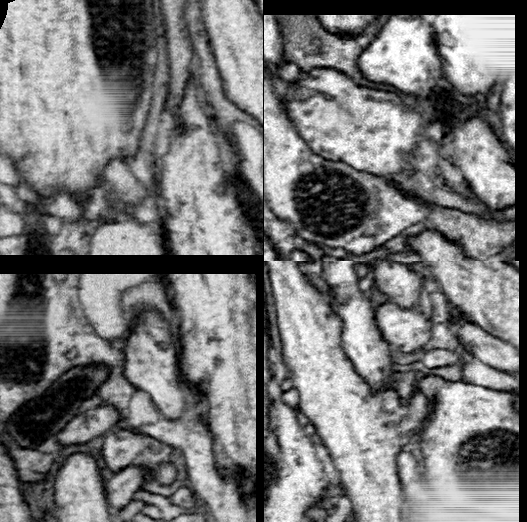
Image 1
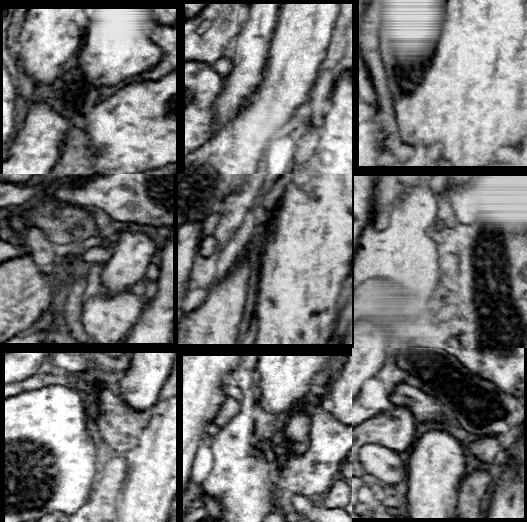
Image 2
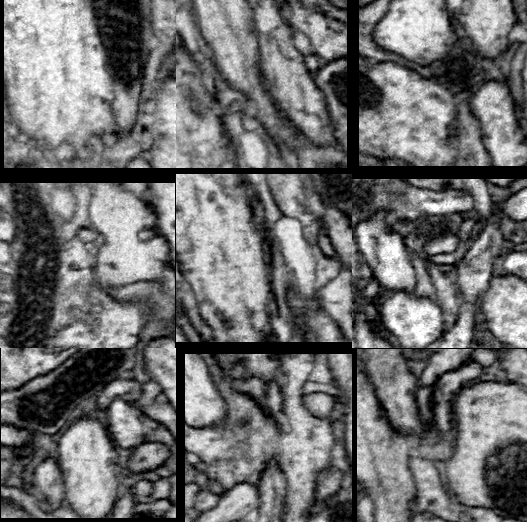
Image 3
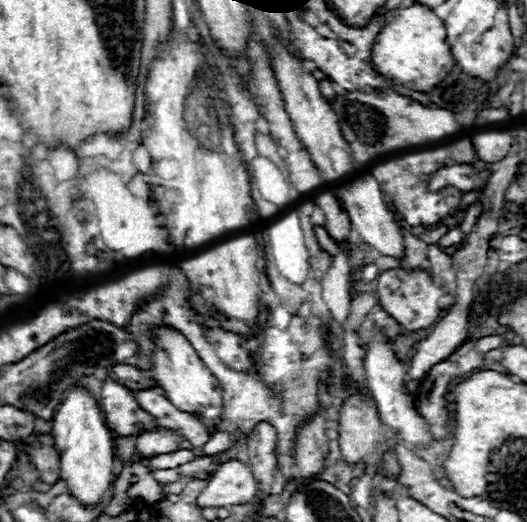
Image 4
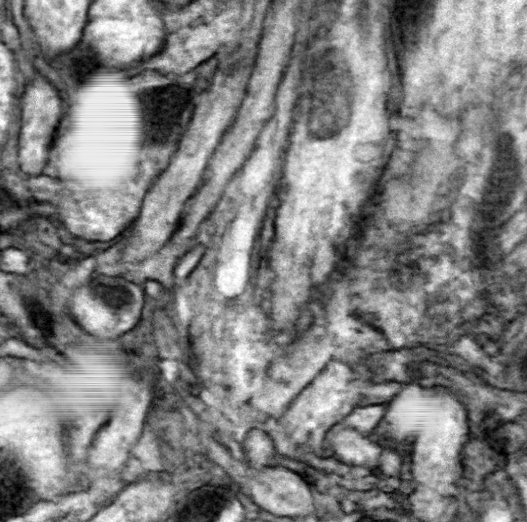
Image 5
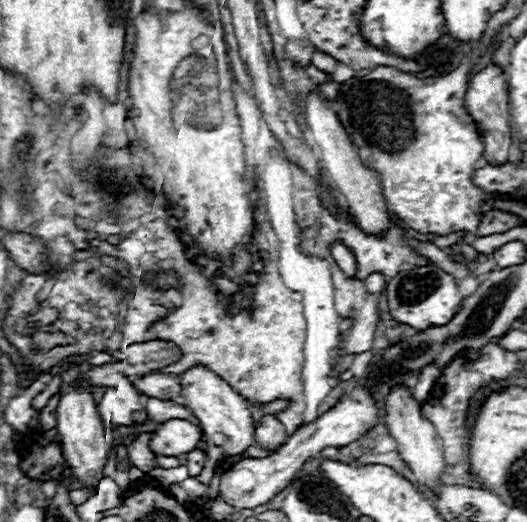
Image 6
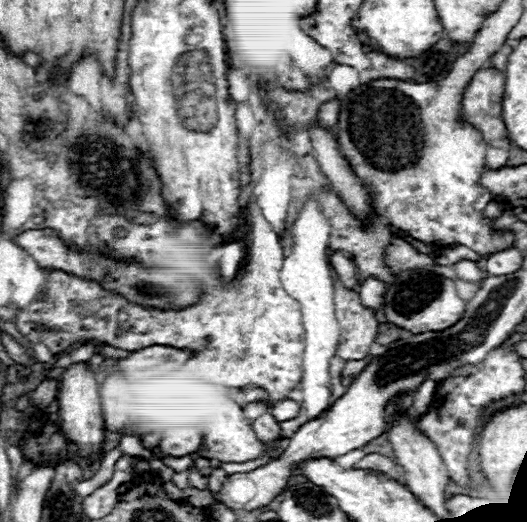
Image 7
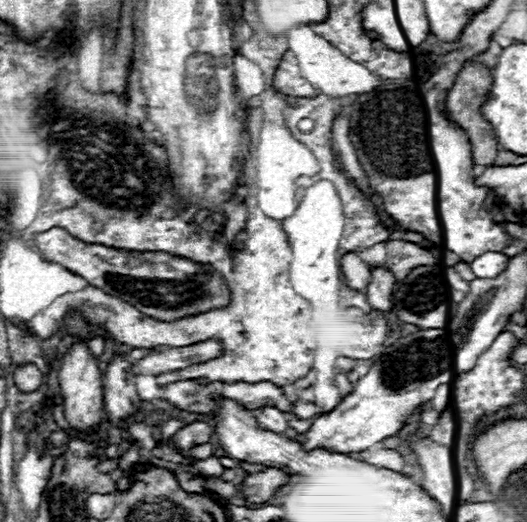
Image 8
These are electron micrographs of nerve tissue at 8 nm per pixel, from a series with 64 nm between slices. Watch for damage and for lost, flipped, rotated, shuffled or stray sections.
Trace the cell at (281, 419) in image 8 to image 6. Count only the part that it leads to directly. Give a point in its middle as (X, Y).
(270, 434)

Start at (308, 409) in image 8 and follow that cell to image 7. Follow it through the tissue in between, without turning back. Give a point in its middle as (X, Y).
(283, 411)

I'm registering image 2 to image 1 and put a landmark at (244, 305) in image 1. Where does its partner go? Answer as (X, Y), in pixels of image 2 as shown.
(276, 289)

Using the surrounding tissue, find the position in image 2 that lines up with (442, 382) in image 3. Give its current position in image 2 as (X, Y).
(93, 385)

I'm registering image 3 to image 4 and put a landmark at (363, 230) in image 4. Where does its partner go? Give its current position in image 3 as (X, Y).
(369, 249)

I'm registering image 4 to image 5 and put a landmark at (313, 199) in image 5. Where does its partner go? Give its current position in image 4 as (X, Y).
(221, 220)

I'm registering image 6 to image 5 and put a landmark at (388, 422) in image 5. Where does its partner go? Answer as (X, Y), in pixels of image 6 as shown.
(140, 415)

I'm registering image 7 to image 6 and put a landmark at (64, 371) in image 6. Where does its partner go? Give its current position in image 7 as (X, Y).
(66, 364)

